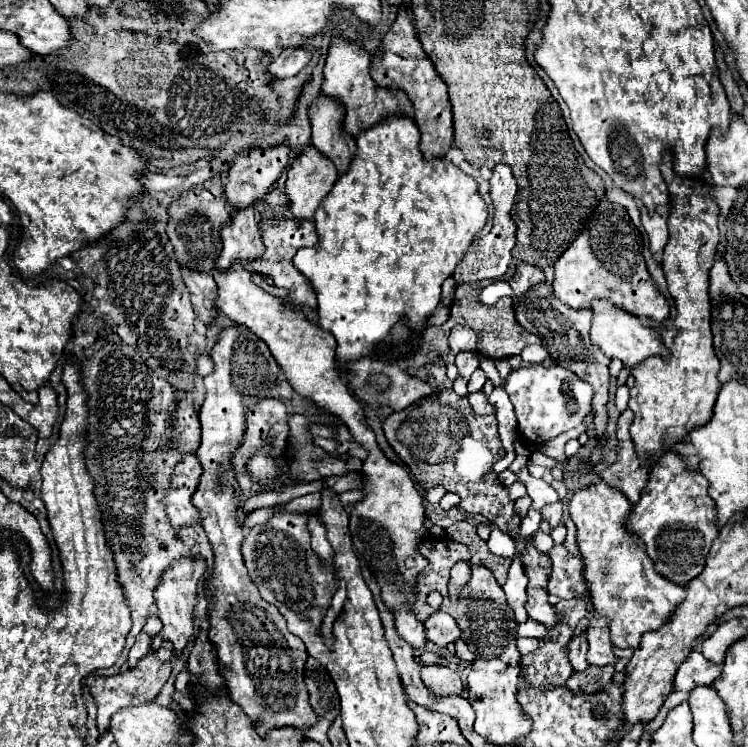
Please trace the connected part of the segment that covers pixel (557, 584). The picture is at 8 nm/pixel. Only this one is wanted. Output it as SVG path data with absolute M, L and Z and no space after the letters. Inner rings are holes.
M554 546L548 552L552 560L552 574L548 582L548 592L561 599L583 599L590 604L587 585L584 584L584 562L566 552L564 546Z

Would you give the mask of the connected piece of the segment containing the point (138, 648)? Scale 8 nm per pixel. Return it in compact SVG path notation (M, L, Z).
M142 630L134 642L134 646L130 648L130 654L128 654L128 664L130 668L134 668L138 664L140 658L144 658L148 652L150 652L150 642L152 642L152 634L148 634L146 630Z

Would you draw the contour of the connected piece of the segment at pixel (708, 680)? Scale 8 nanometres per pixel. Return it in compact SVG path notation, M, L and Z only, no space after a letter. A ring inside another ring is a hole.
M692 650L688 660L678 668L674 678L674 690L690 692L696 686L710 686L722 672L722 666L714 666L702 656L700 650Z

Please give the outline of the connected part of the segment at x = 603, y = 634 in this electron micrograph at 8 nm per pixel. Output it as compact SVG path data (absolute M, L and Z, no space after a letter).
M590 614L586 638L588 638L588 664L606 666L606 664L614 662L612 642L610 642L610 634L608 634L608 622L604 618Z

